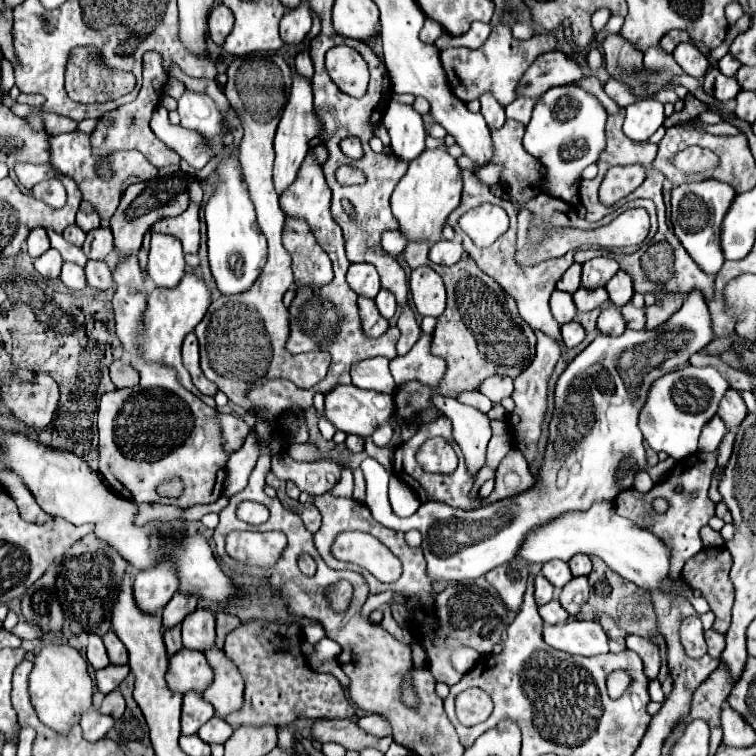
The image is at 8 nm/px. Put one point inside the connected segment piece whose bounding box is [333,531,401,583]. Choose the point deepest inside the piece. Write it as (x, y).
(361, 548)

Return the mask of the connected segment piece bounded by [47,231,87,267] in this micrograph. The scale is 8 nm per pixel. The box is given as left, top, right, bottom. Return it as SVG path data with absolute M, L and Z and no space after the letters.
M47 231L47 233L49 233L49 239L51 239L51 247L55 247L55 249L61 253L63 261L77 263L79 267L83 267L83 265L87 263L87 257L85 257L85 253L83 253L79 247L67 243L67 241L65 241L59 233L55 233L55 231Z

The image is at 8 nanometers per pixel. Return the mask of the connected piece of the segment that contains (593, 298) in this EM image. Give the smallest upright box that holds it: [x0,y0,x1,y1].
[573,287,609,311]

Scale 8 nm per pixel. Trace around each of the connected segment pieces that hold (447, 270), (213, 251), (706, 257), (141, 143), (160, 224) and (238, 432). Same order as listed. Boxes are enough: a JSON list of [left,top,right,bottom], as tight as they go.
[[393,243,535,421],[205,157,267,295],[671,179,735,275],[91,51,179,167],[151,187,203,253],[219,415,249,451]]

